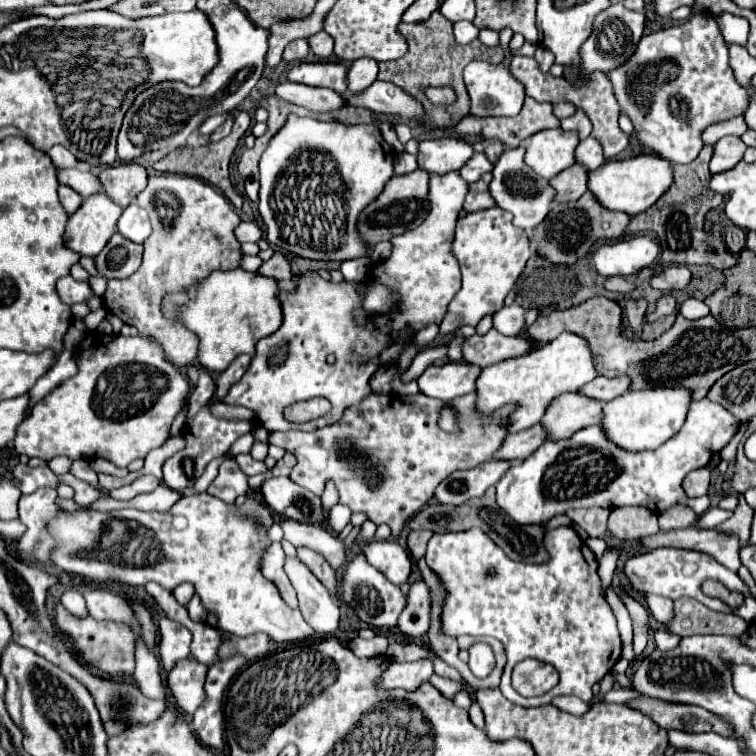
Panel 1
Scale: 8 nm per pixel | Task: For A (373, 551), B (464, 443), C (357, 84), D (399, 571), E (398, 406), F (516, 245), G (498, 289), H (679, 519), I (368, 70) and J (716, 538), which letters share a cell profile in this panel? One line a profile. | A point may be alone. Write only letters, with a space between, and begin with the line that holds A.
A D
B E
C I
F G
H
J

